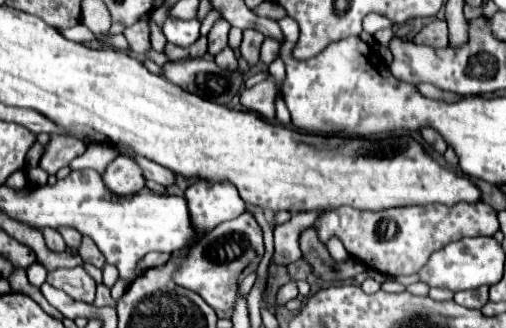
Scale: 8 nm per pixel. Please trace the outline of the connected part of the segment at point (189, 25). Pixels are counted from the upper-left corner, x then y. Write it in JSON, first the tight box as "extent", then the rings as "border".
{"extent":[163,17,201,47],"border":[[[167,17],[163,23],[163,33],[165,33],[169,43],[189,47],[191,43],[197,41],[199,27],[201,27],[201,23],[197,19],[183,21],[183,19],[175,19],[175,17],[171,17],[171,19]]]}

